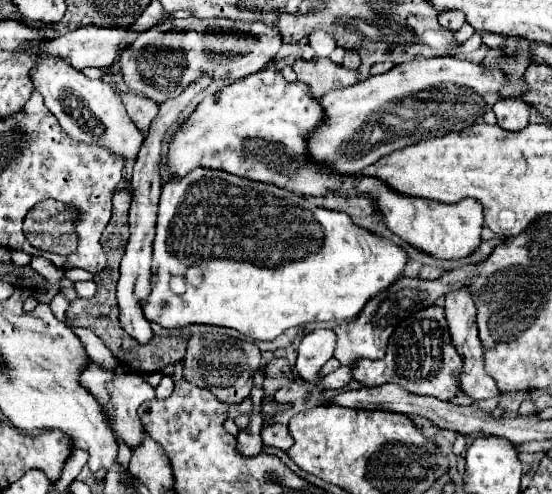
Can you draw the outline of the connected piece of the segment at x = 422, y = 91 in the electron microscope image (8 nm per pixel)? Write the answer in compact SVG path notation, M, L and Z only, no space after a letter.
M450 56L416 58L410 62L402 62L384 74L360 80L356 86L350 88L330 90L322 98L318 98L324 110L324 122L308 136L308 158L312 162L320 162L320 166L328 166L328 170L336 170L336 174L360 172L362 168L378 162L382 156L412 146L422 138L438 138L454 130L472 126L478 118L482 118L486 110L494 106L494 102L498 100L498 90L504 82L506 76L498 68L486 70L478 62L458 60Z

